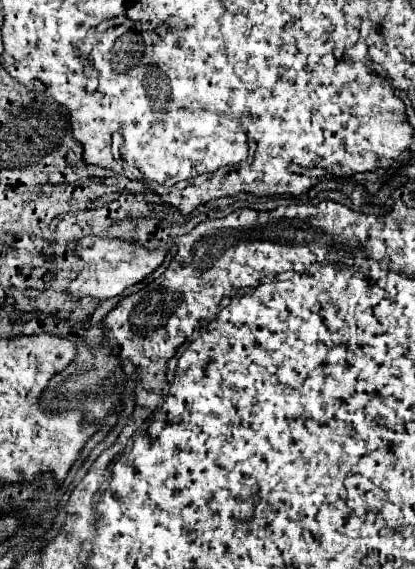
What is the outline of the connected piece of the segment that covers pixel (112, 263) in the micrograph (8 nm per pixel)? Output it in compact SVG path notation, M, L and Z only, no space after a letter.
M85 236L77 240L75 246L69 246L69 248L75 254L79 254L87 264L83 274L79 274L77 280L71 282L67 288L67 296L71 296L73 300L81 300L87 296L97 300L107 300L107 298L119 296L125 288L149 276L163 262L167 252L167 248L159 248L153 252L135 244L125 244L121 240L107 240L105 236Z

